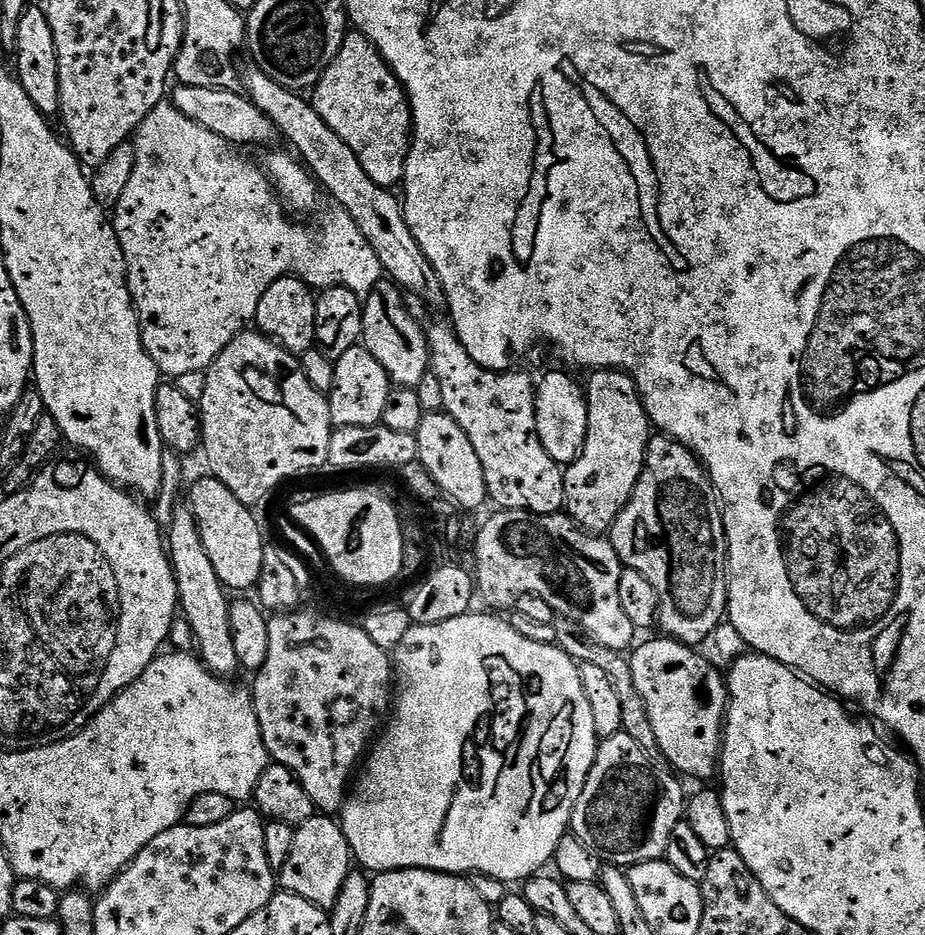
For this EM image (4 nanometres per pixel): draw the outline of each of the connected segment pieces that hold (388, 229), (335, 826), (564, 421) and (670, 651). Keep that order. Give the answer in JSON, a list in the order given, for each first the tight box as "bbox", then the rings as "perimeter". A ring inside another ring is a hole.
[{"bbox":[242,64,447,307],"perimeter":[[[253,64],[243,72],[242,84],[248,99],[274,122],[277,133],[294,146],[293,151],[316,177],[317,183],[323,189],[325,186],[339,203],[337,205],[358,223],[385,273],[407,293],[420,296],[432,306],[443,307],[447,300],[441,279],[406,224],[401,199],[391,189],[378,186],[366,174],[354,150],[323,121],[309,99],[280,86]]]},{"bbox":[278,814,354,910],"perimeter":[[[317,814],[296,828],[290,858],[286,858],[286,866],[278,870],[278,884],[285,892],[298,894],[298,898],[306,898],[306,902],[314,902],[314,906],[331,910],[334,902],[338,902],[342,882],[346,882],[353,868],[354,857],[339,819],[328,814]]]},{"bbox":[535,372,588,464],"perimeter":[[[548,372],[537,381],[535,398],[535,429],[539,441],[556,464],[572,464],[584,449],[588,429],[588,401],[583,385],[564,372]]]},{"bbox":[630,639,728,782],"perimeter":[[[659,639],[648,640],[644,645],[641,643],[631,653],[630,663],[634,674],[634,686],[638,690],[642,702],[646,702],[646,714],[650,714],[650,726],[654,726],[654,738],[658,738],[658,746],[662,750],[664,760],[667,763],[672,763],[671,767],[681,777],[693,776],[696,780],[704,780],[700,782],[711,781],[708,779],[711,776],[713,779],[717,775],[720,749],[724,743],[724,722],[728,710],[728,685],[722,672],[718,670],[720,668],[715,663],[712,663],[713,665],[707,664],[696,653],[699,651],[695,647],[680,644],[676,640]]]}]

